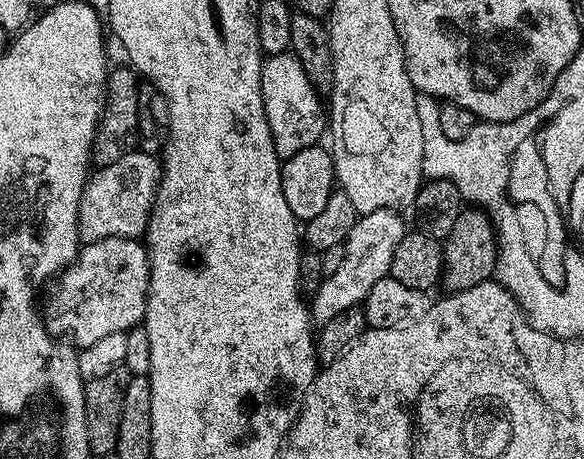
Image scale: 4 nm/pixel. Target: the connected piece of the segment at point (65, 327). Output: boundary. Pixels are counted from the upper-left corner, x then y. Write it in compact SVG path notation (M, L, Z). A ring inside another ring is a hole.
M140 239L88 241L60 280L53 301L43 308L43 319L54 337L68 337L74 345L86 348L106 334L126 333L144 321L149 293L149 253Z

